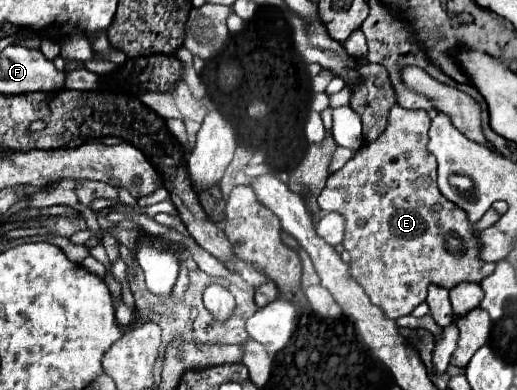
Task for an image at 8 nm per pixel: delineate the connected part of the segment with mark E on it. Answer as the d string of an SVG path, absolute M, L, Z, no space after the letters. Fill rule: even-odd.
M395 105L383 135L373 143L365 143L343 169L331 173L317 197L321 211L335 211L345 217L343 247L351 253L351 275L361 283L371 303L377 305L387 319L409 315L425 301L429 285L453 289L459 283L481 283L495 271L493 263L479 259L481 243L477 233L497 223L499 215L495 209L489 209L483 219L471 223L459 205L441 195L437 187L437 163L433 155L425 151L429 123L431 117L427 111L409 111Z

